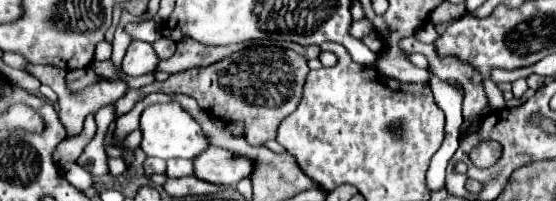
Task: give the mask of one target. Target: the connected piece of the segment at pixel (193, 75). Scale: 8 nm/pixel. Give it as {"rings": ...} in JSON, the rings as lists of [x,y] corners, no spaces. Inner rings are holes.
{"rings":[[[256,44],[246,50],[240,50],[222,62],[216,62],[206,68],[192,68],[178,74],[172,74],[166,82],[152,82],[138,90],[126,92],[118,102],[114,102],[116,118],[130,112],[140,98],[152,92],[166,92],[166,94],[186,94],[192,96],[202,110],[212,114],[216,120],[226,124],[242,122],[244,124],[244,138],[252,146],[262,146],[268,140],[276,138],[278,124],[282,118],[292,114],[302,98],[302,84],[306,74],[310,72],[308,60],[298,56],[292,50],[284,50],[280,46],[264,46]]]}

